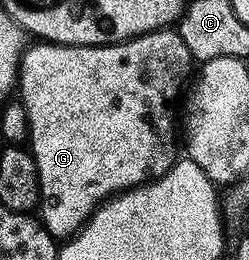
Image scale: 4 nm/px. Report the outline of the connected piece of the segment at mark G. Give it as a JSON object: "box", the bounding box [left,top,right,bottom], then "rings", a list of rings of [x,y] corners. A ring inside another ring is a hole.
{"box":[19,28,191,240],"rings":[[[173,28],[152,30],[150,34],[140,34],[125,42],[110,42],[108,46],[58,46],[44,40],[36,44],[21,55],[19,101],[27,112],[27,146],[39,176],[39,221],[54,240],[68,240],[113,195],[150,183],[170,170],[164,136],[144,130],[141,125],[172,120],[173,110],[169,105],[176,100],[189,74],[191,59],[187,44],[183,44],[180,33]]]}

